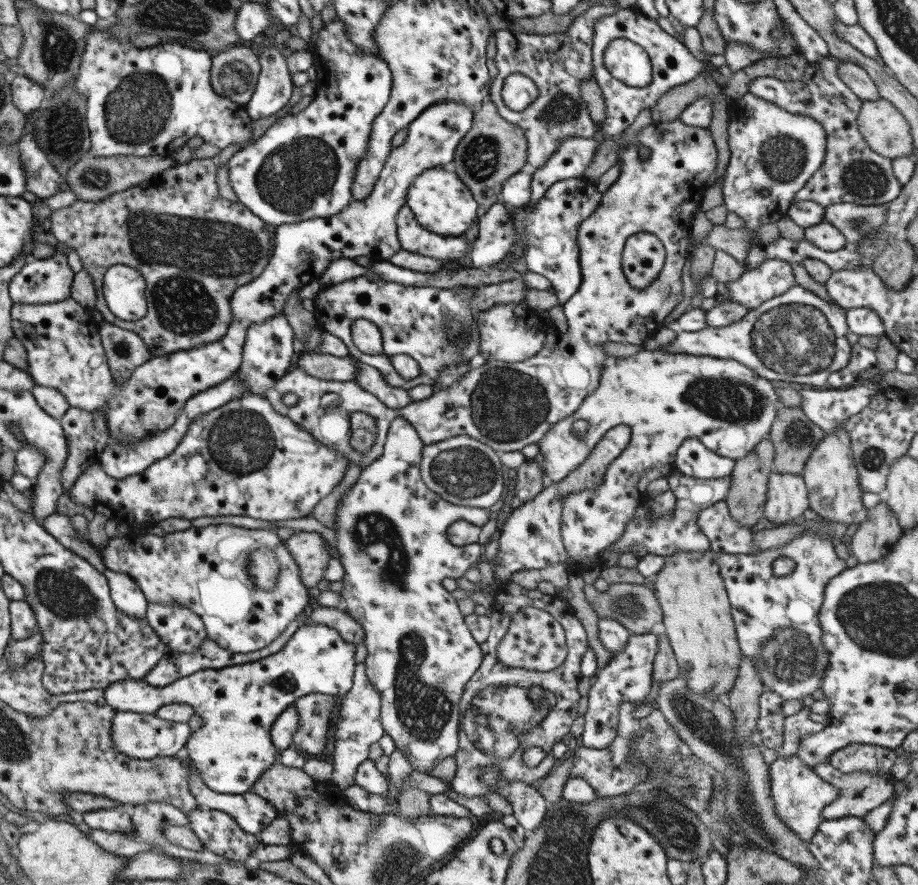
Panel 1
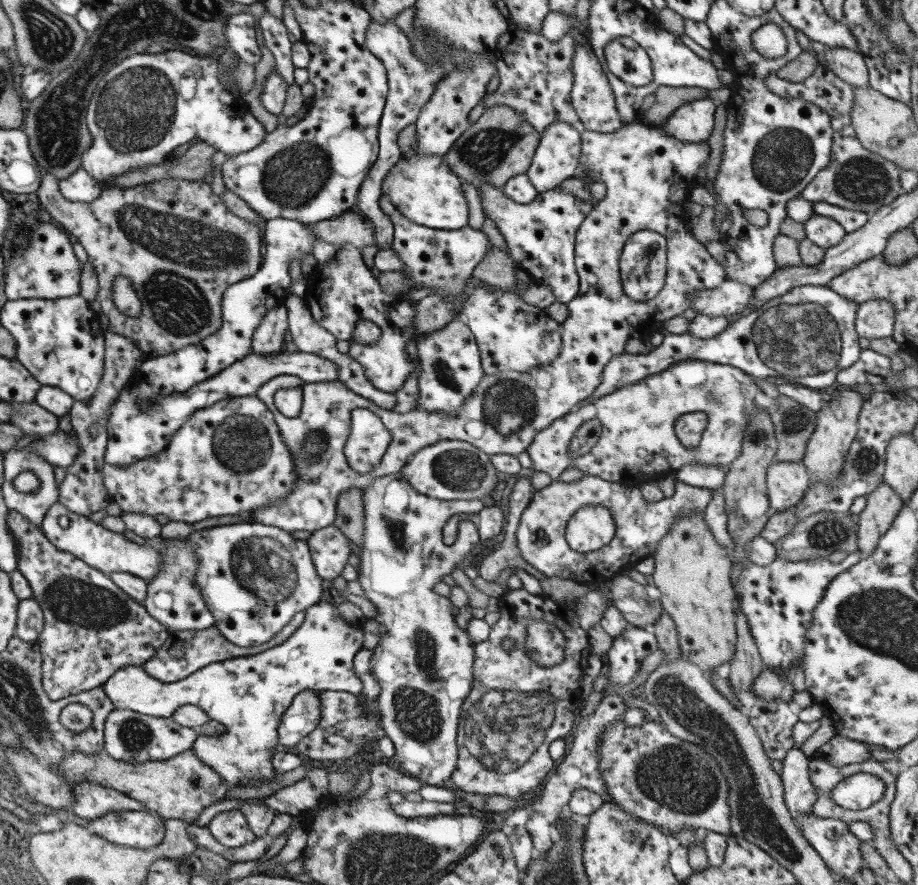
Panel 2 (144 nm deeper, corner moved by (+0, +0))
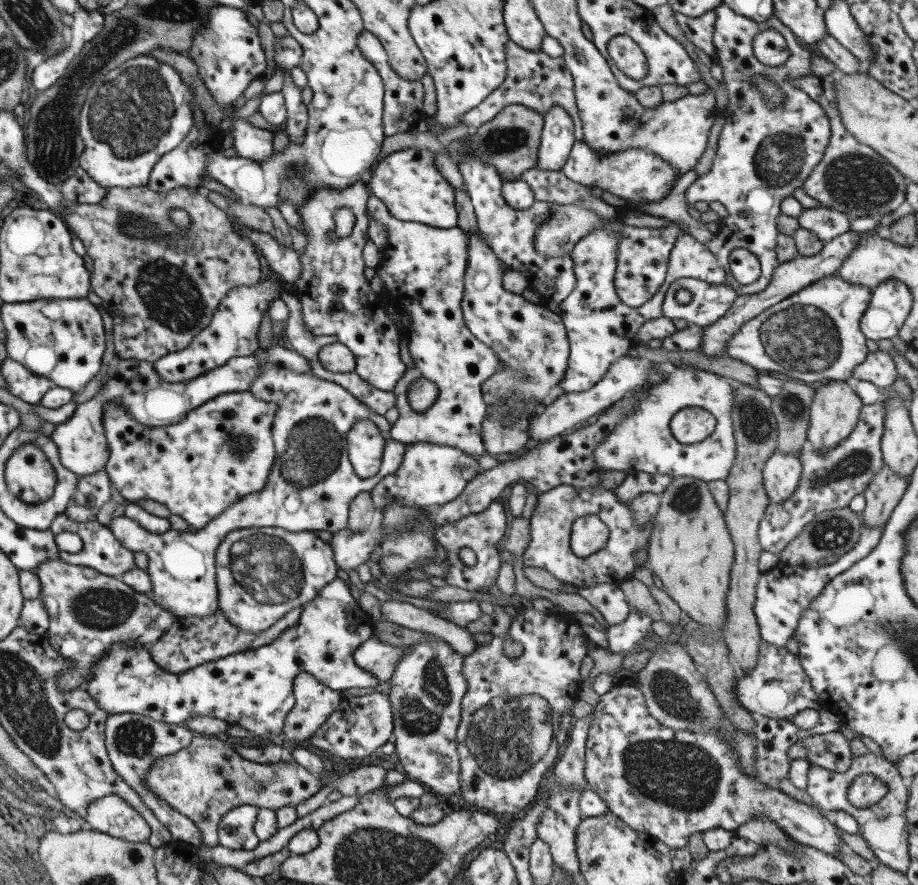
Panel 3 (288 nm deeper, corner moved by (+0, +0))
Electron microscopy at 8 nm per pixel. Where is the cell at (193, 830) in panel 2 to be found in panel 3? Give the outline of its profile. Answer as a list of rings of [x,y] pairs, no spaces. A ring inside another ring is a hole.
[[[131,712],[109,714],[109,718],[105,720],[105,750],[107,750],[107,756],[111,760],[111,766],[113,766],[115,774],[119,774],[141,796],[145,806],[171,832],[173,844],[179,844],[179,846],[189,844],[189,846],[199,848],[203,844],[201,828],[193,820],[189,820],[187,816],[183,816],[177,810],[169,808],[169,804],[165,804],[161,798],[153,796],[153,792],[149,792],[143,784],[143,778],[145,778],[147,770],[151,768],[151,764],[155,760],[177,754],[179,750],[187,748],[193,738],[195,738],[195,734],[189,732],[183,724],[165,724],[165,722],[157,722],[153,718],[137,716],[137,714],[131,714]]]

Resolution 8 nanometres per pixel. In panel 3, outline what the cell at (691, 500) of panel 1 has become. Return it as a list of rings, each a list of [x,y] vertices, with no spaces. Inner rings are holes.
[[[555,486],[537,496],[537,504],[533,514],[529,516],[529,544],[523,552],[523,566],[543,568],[561,580],[567,586],[577,590],[585,590],[597,584],[619,584],[621,580],[631,578],[637,568],[635,554],[645,552],[649,548],[649,538],[653,530],[655,516],[649,516],[645,524],[637,522],[633,508],[627,502],[621,502],[613,490],[603,490],[601,486],[593,488],[575,488],[575,486]],[[595,514],[609,528],[609,540],[605,548],[597,550],[587,558],[579,558],[571,552],[569,536],[571,536],[571,520],[577,516]]]

